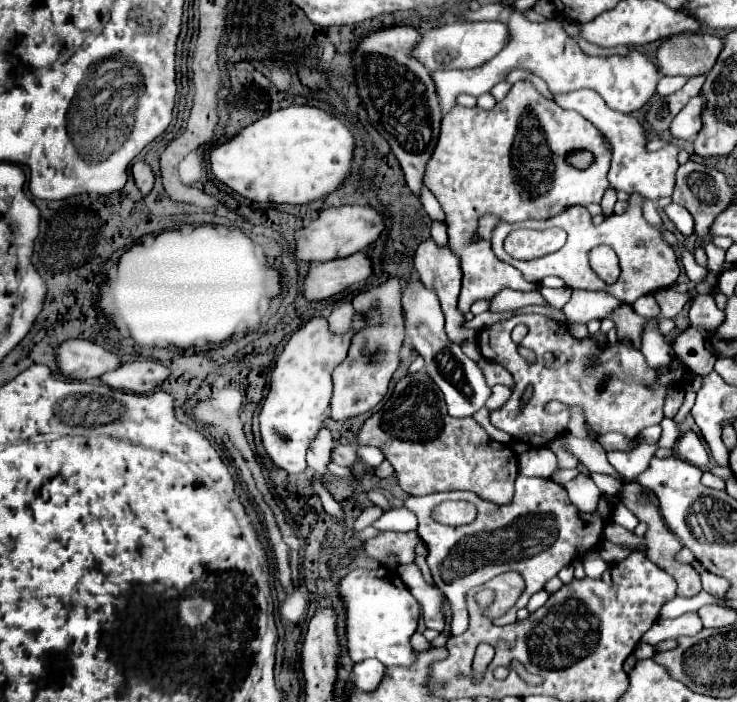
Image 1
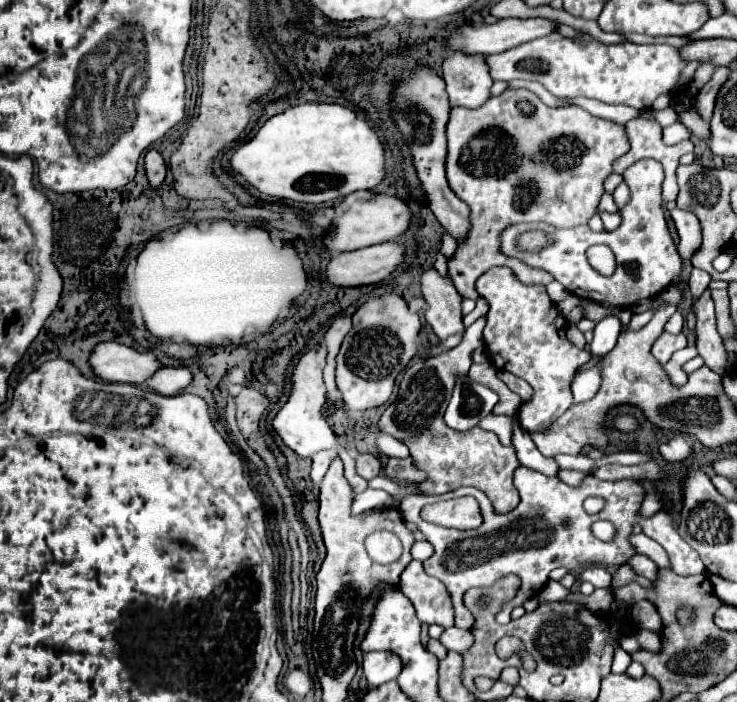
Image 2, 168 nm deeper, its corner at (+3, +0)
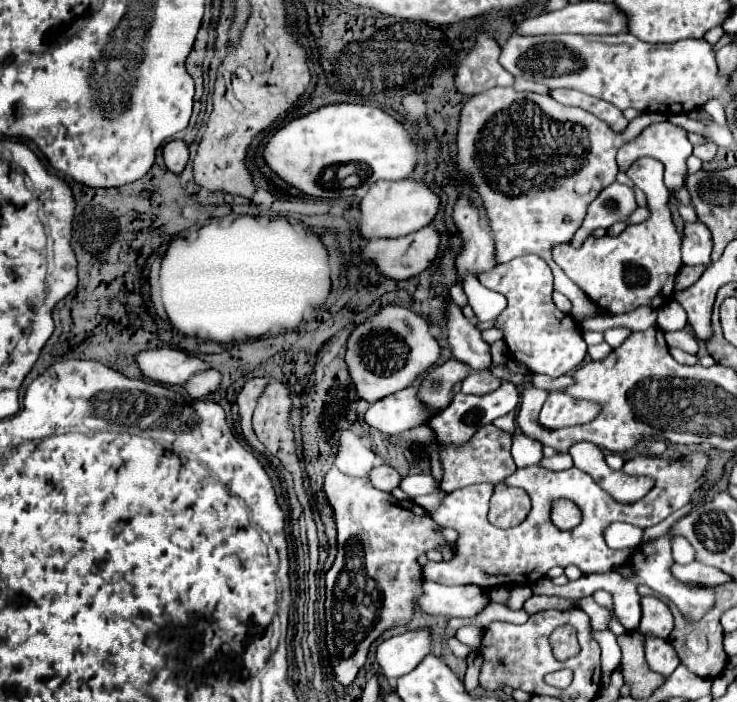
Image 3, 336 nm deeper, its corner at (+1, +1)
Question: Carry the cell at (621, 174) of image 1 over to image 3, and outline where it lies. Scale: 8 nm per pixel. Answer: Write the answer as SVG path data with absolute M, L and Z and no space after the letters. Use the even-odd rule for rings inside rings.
M658 122L658 124L650 124L646 126L638 138L634 138L628 146L622 146L618 150L618 166L622 172L626 172L626 168L632 164L632 160L644 156L644 154L652 154L652 158L660 160L664 164L664 183L668 186L670 192L678 190L684 180L686 180L686 160L692 154L692 144L688 140L688 132L672 122Z

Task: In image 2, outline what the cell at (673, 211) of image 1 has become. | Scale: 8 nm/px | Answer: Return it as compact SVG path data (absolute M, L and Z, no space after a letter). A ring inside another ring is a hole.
M682 209L670 211L670 217L680 235L678 253L682 259L690 259L690 255L700 247L700 223L692 213L682 211Z

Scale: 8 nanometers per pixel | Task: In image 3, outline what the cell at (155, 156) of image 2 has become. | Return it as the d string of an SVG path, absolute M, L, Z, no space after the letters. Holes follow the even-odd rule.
M172 140L164 146L164 162L170 172L180 174L186 168L188 158L190 158L190 150L184 140Z

